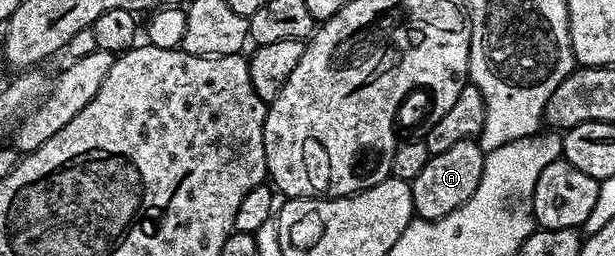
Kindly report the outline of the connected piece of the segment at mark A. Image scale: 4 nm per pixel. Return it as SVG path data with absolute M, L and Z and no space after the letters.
M476 139L455 142L451 150L430 156L427 166L411 181L413 185L413 211L422 220L438 220L451 210L463 206L476 192L484 170L486 149L477 145Z

